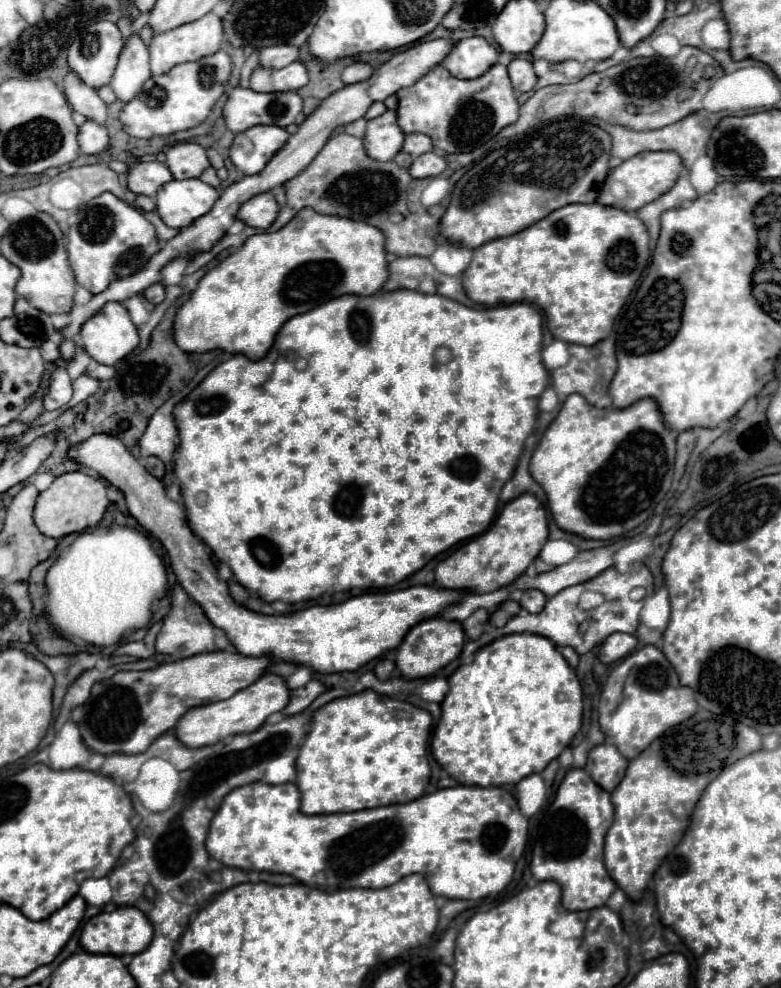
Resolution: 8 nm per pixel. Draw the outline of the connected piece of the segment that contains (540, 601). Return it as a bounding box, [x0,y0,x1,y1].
[519,589,547,613]

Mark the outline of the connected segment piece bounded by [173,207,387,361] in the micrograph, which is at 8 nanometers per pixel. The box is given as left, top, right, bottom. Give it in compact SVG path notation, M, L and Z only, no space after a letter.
M301 209L283 229L275 233L257 233L245 241L233 255L209 271L179 307L173 321L173 337L179 349L187 353L207 353L221 349L231 355L247 355L259 361L271 349L281 325L313 307L341 295L373 295L387 281L385 237L377 227L361 221L319 215L313 209Z

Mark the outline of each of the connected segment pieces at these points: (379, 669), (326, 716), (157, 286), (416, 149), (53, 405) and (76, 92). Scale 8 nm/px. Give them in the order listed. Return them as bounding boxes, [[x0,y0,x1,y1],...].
[[375,659,395,681],[297,689,433,815],[145,283,165,305],[403,133,433,159],[43,365,73,411],[65,73,107,123]]

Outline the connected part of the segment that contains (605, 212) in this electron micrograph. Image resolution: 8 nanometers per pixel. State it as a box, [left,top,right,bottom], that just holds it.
[463,203,649,345]

